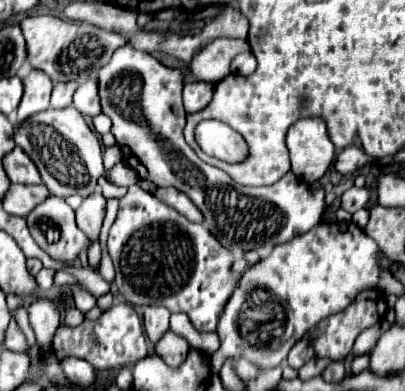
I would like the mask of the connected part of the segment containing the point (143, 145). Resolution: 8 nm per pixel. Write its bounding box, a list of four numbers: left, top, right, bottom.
[98,46,324,252]

